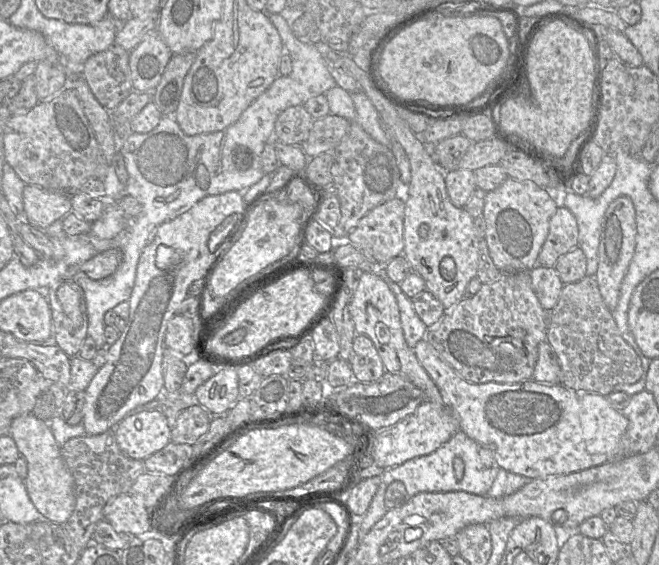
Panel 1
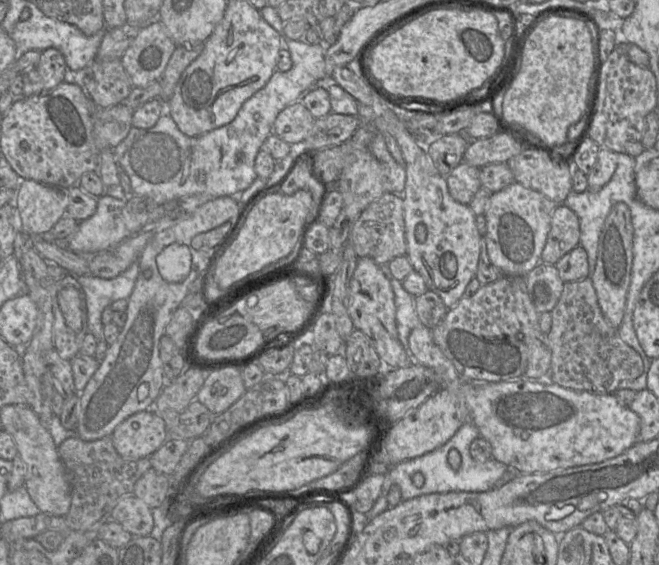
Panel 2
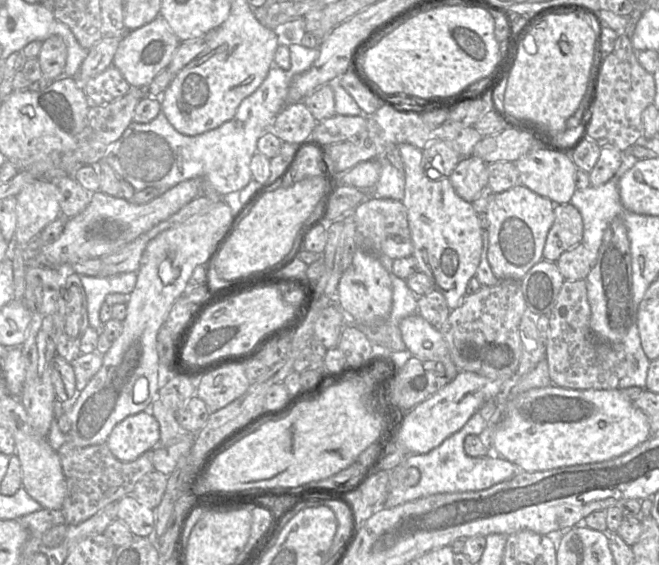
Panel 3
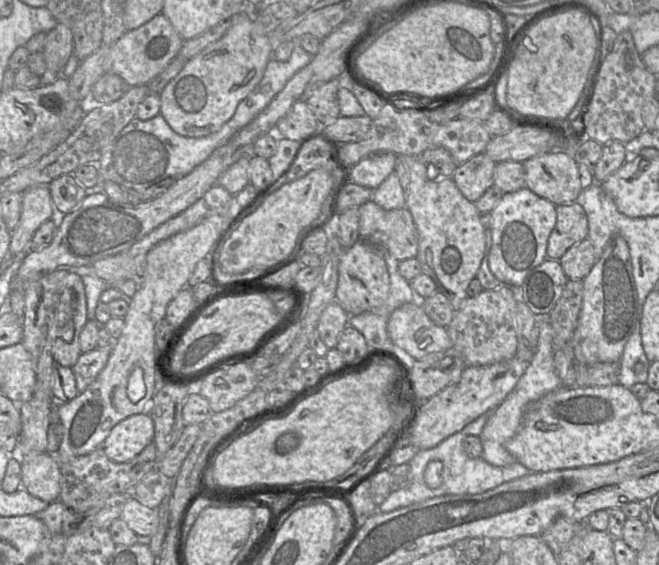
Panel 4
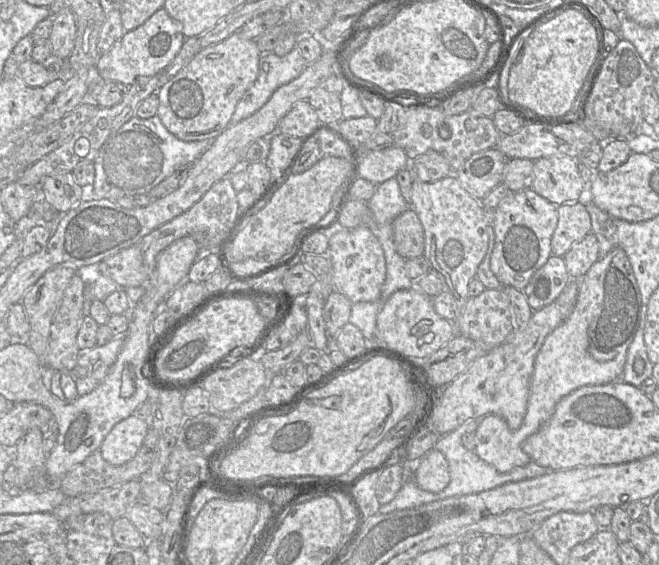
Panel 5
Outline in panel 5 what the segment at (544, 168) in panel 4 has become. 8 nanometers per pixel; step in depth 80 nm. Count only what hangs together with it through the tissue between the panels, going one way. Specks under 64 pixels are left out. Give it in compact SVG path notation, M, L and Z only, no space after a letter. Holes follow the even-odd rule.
M566 155L535 160L532 189L556 206L587 196L587 184L579 172L577 159Z

